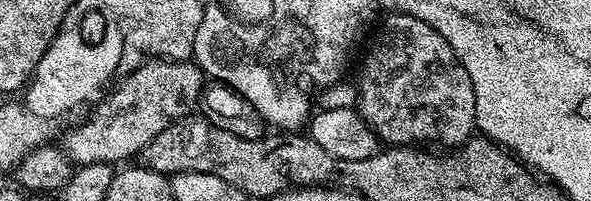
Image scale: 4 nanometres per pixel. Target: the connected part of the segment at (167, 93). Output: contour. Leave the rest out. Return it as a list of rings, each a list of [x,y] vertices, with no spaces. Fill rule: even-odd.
[[[150,58],[136,67],[133,74],[125,75],[121,82],[89,111],[91,114],[87,122],[72,127],[66,139],[60,142],[61,149],[78,166],[101,162],[122,164],[118,162],[125,158],[133,159],[144,144],[160,136],[164,128],[179,118],[187,117],[193,111],[190,109],[199,105],[204,75],[190,60]]]

